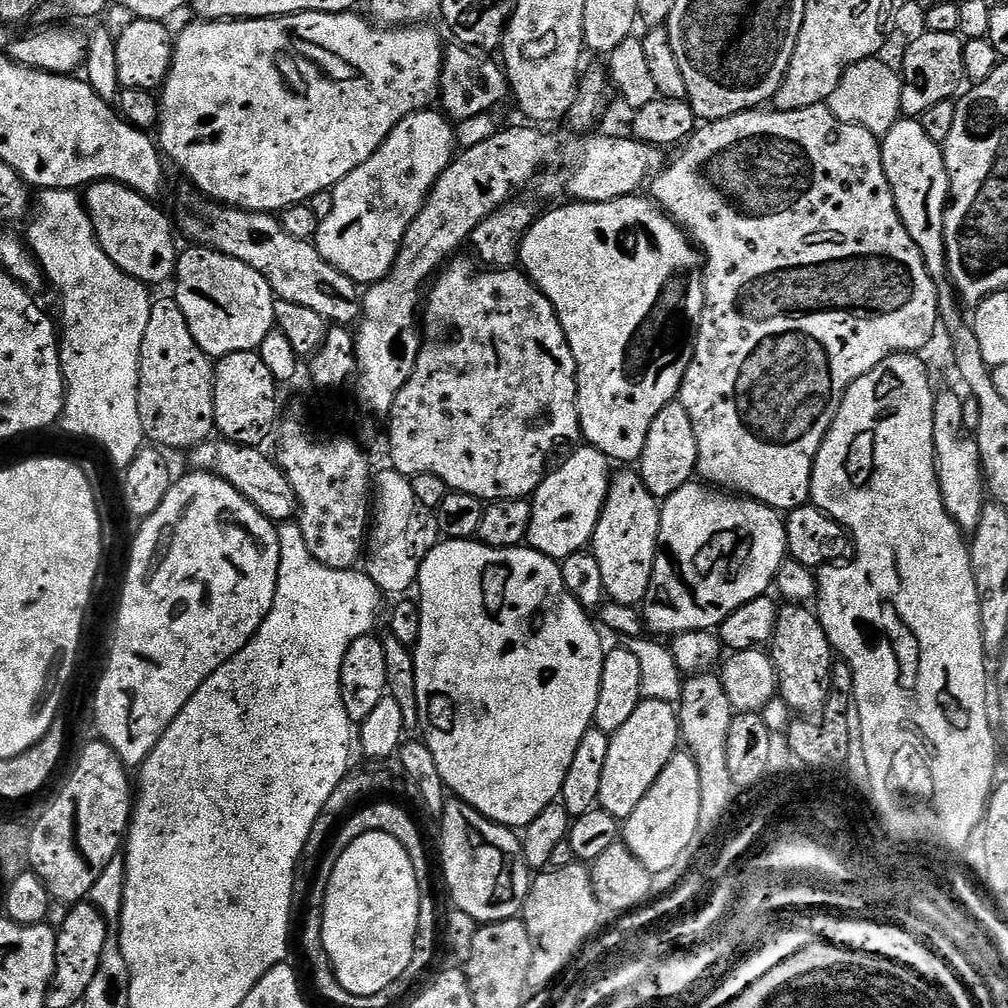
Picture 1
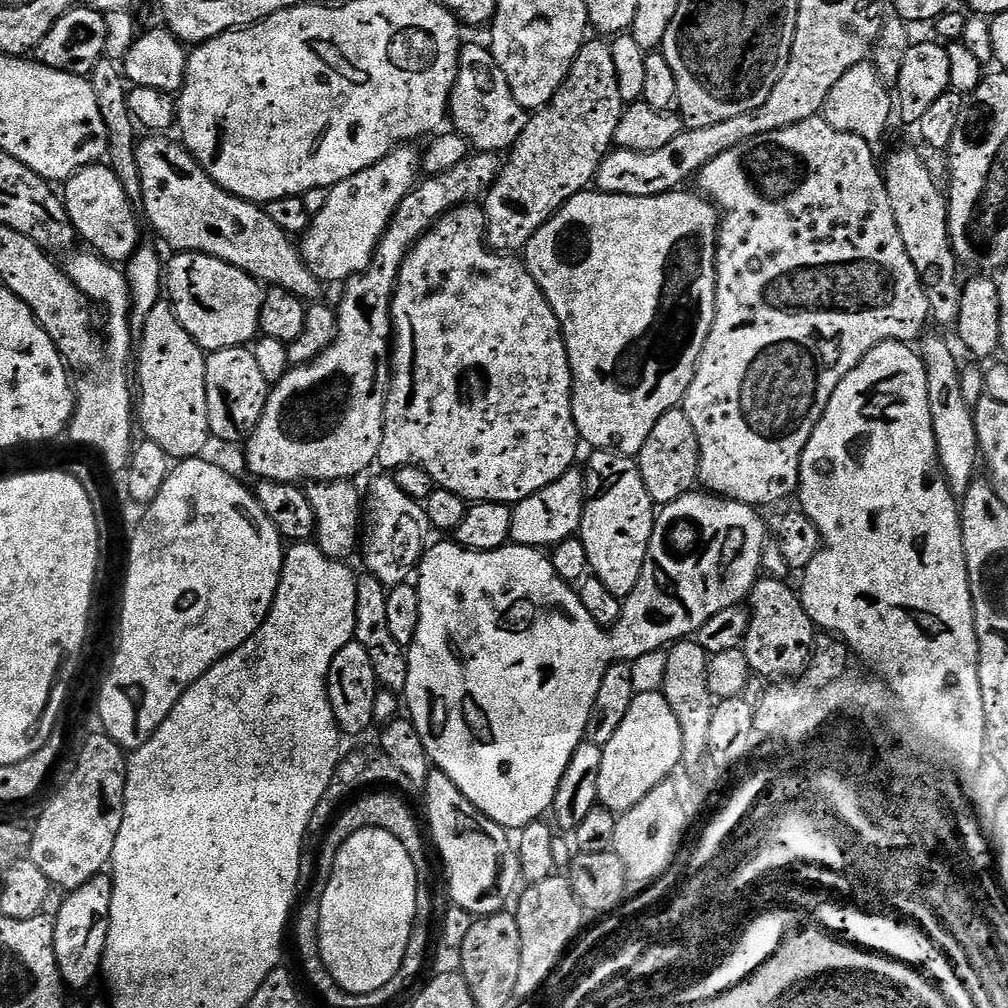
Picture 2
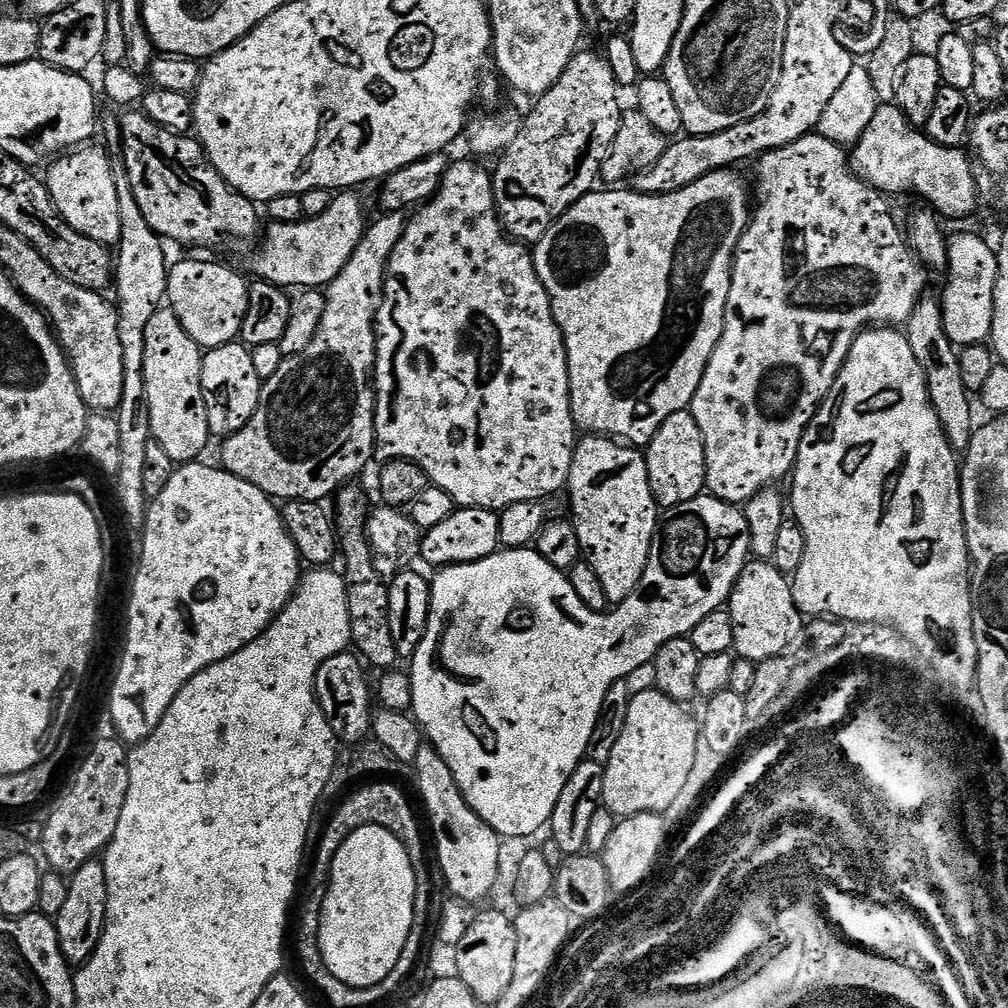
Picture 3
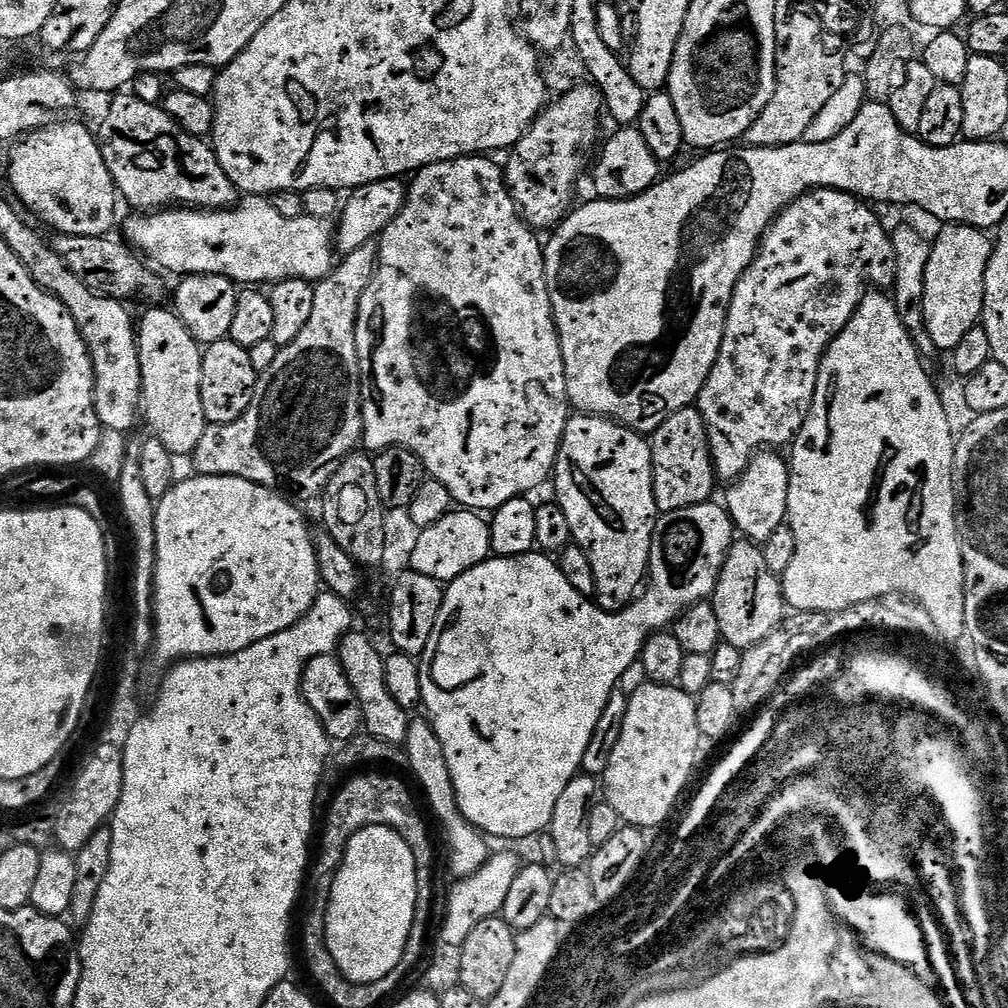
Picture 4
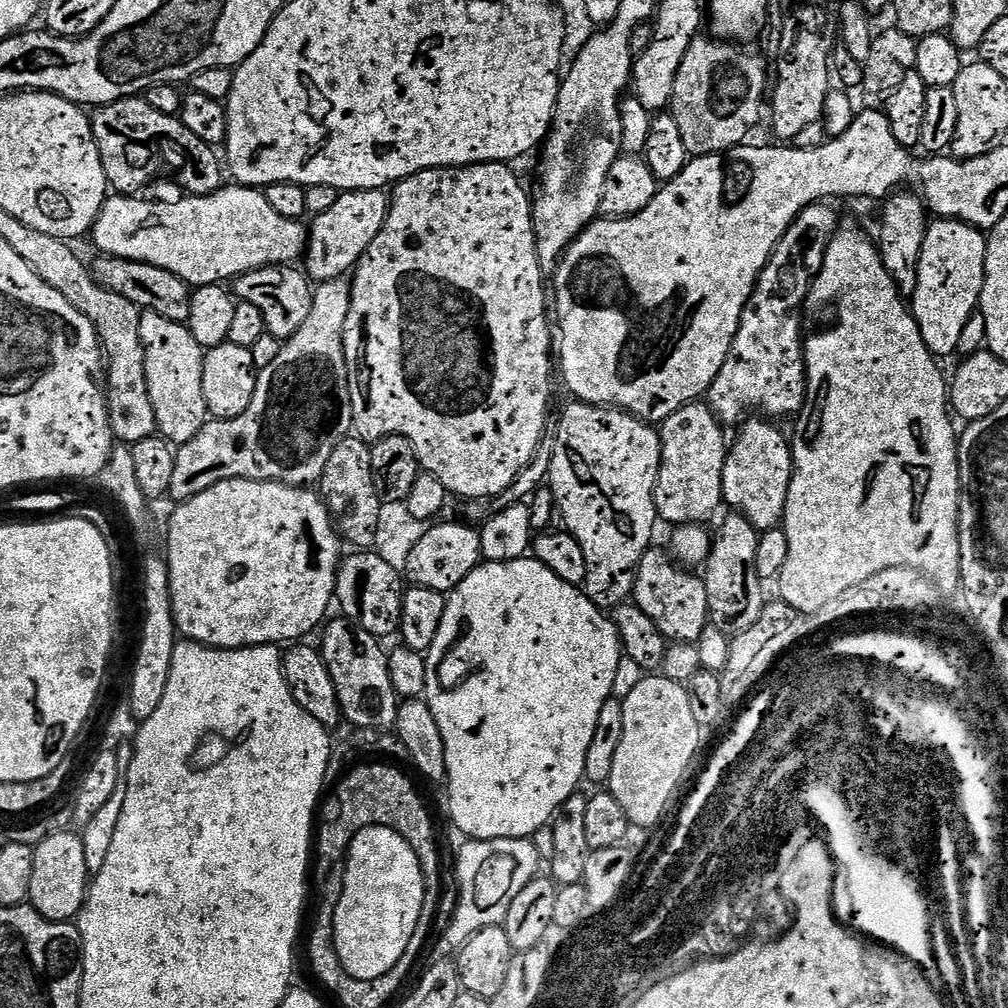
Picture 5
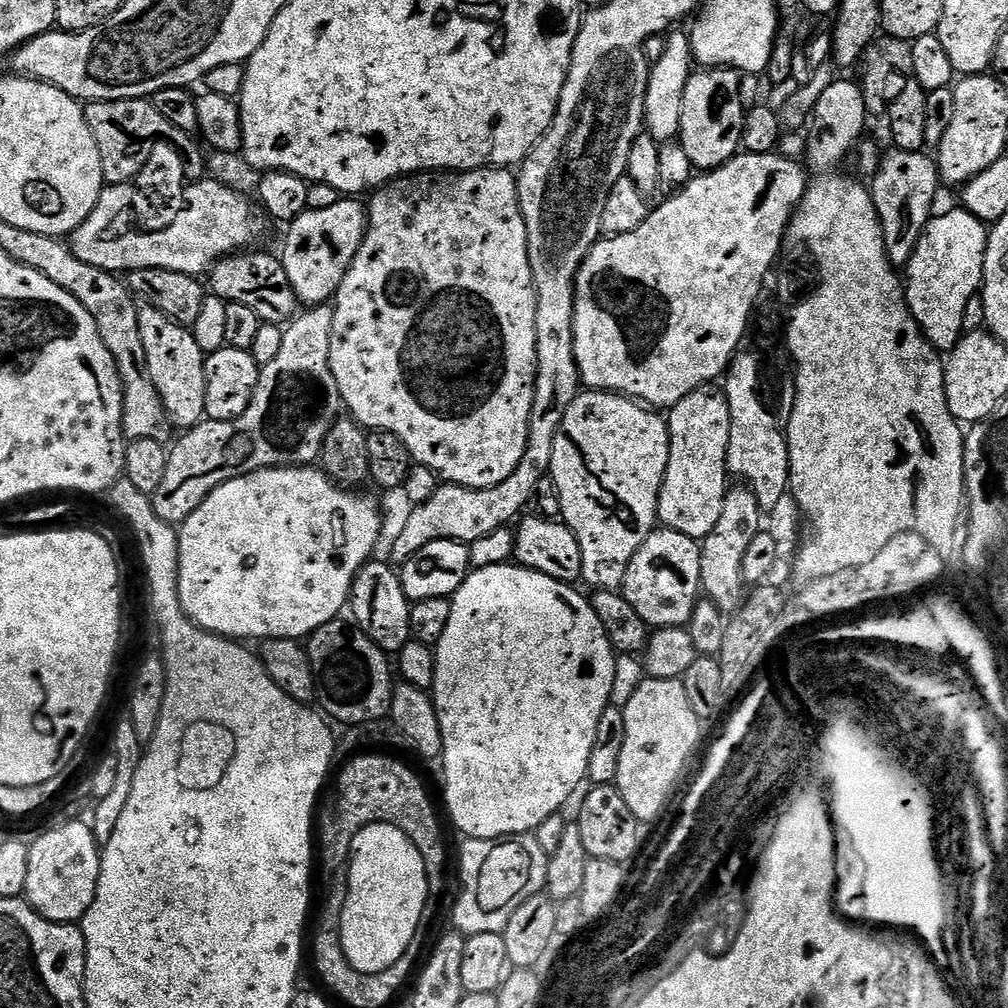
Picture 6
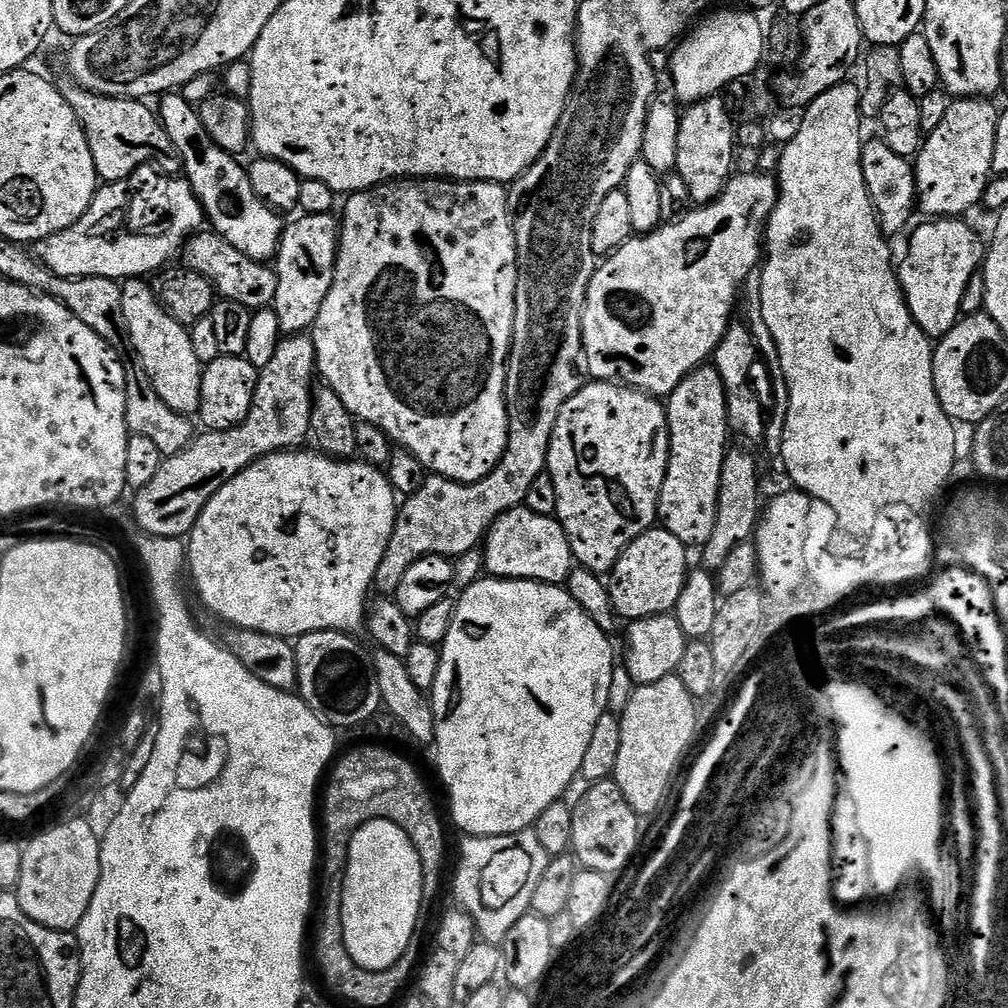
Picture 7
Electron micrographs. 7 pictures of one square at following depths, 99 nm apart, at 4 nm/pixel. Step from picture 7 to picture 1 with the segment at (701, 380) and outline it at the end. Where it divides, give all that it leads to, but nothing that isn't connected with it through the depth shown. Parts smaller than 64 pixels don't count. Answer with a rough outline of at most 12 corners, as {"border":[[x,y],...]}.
{"border":[[679,402],[650,422],[638,471],[667,498],[697,475],[698,438]]}

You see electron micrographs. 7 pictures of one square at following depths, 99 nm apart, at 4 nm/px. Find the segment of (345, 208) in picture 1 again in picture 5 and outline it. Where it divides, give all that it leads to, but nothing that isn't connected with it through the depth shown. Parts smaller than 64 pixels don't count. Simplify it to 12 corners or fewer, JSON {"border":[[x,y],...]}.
{"border":[[261,189],[104,201],[96,252],[193,289],[295,265],[309,233]]}

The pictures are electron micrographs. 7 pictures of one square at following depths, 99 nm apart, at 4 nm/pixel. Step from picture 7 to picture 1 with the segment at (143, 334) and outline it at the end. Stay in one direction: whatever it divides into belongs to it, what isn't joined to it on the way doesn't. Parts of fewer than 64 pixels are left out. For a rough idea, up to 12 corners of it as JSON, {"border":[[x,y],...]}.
{"border":[[176,299],[142,338],[138,414],[153,445],[216,432],[213,361]]}

